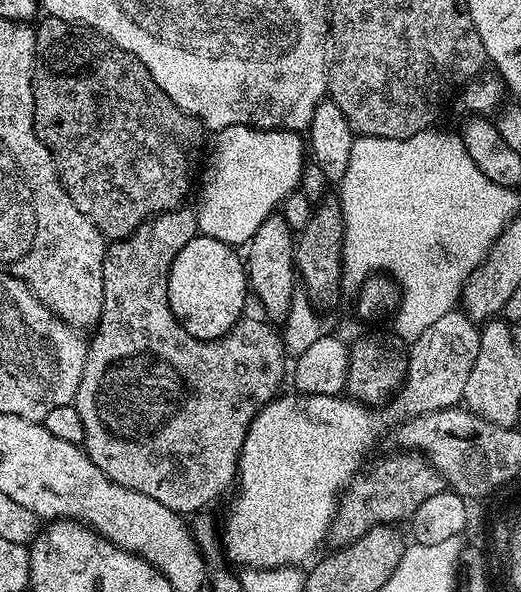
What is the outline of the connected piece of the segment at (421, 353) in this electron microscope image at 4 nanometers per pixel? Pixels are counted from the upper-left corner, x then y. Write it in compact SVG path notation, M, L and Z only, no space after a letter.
M462 311L441 315L441 319L437 319L429 331L425 331L425 335L410 342L407 380L394 400L382 408L365 405L347 395L300 395L295 391L291 391L288 397L279 395L270 401L251 424L239 456L239 494L232 499L227 509L227 518L221 521L221 545L225 557L245 565L241 567L248 570L306 566L320 552L318 549L322 547L323 541L325 545L328 540L344 489L364 468L362 465L367 457L367 448L386 431L387 425L389 429L408 417L449 409L462 402L469 371L473 371L473 363L477 359L479 331L480 326Z

